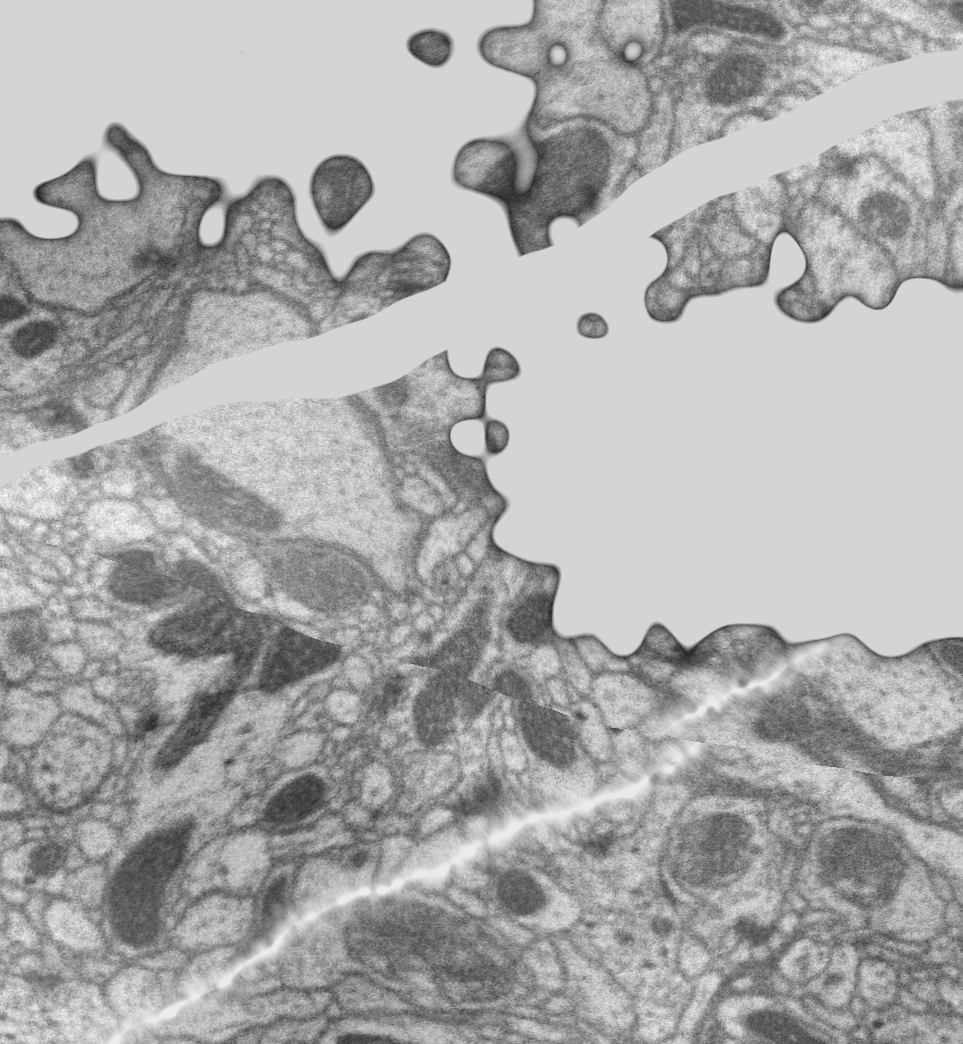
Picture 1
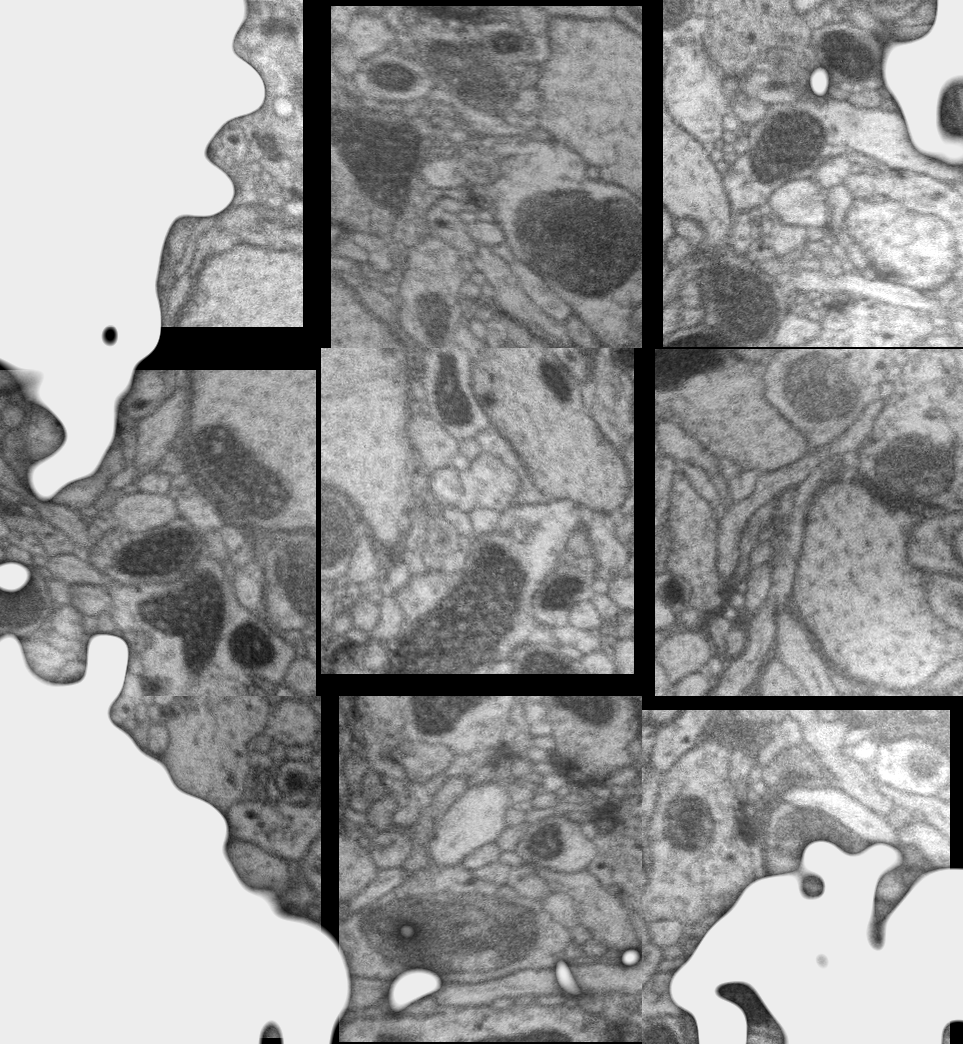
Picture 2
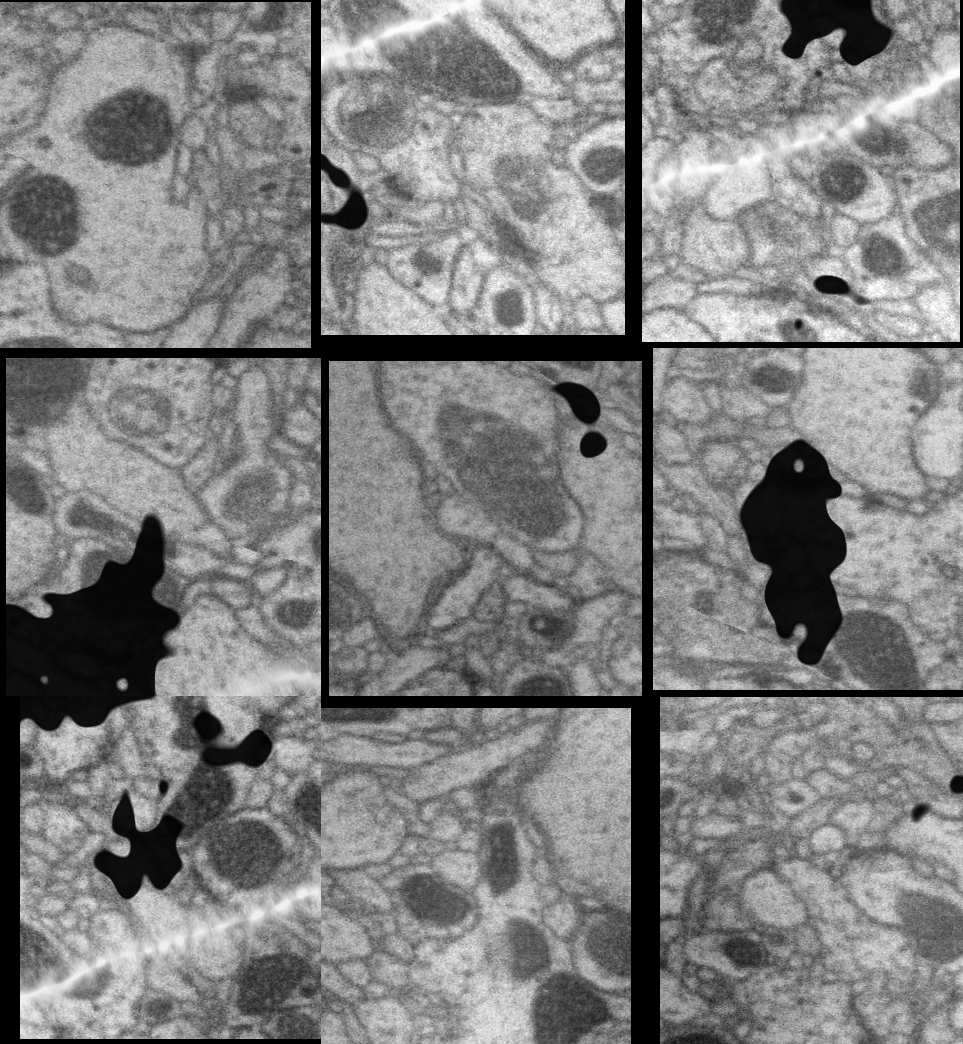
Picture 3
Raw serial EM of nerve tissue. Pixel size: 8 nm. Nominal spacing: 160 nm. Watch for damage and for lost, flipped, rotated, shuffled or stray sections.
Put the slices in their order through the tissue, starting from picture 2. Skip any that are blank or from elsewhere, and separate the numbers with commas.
2, 1, 3

